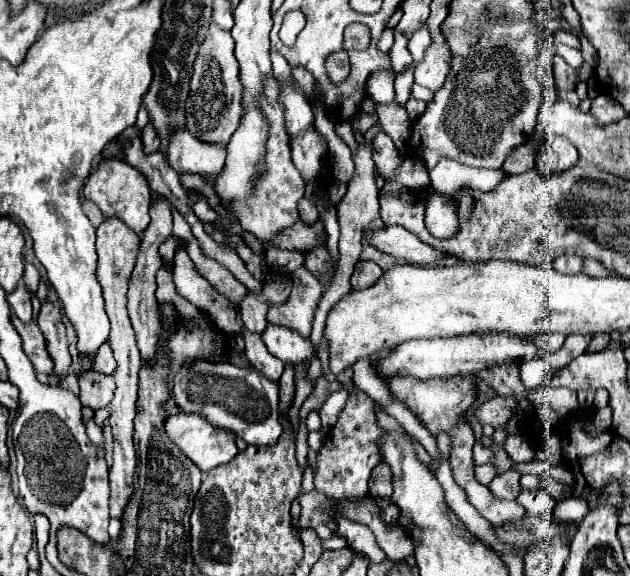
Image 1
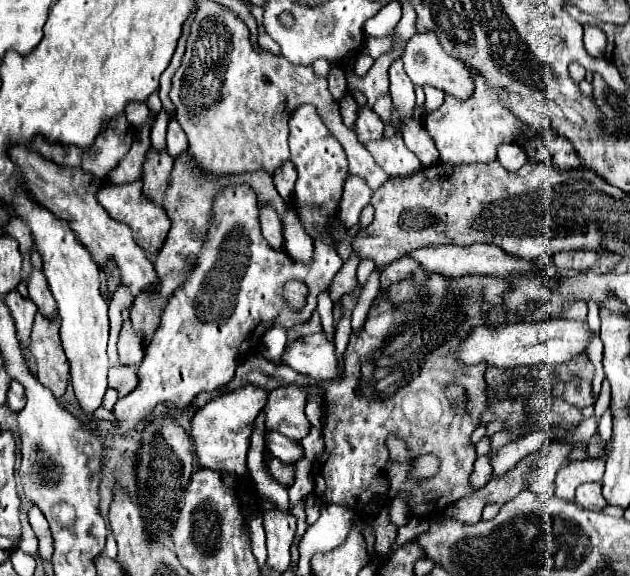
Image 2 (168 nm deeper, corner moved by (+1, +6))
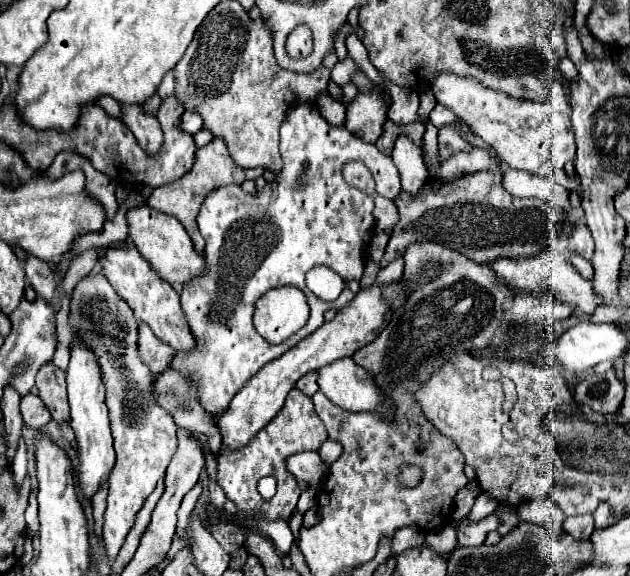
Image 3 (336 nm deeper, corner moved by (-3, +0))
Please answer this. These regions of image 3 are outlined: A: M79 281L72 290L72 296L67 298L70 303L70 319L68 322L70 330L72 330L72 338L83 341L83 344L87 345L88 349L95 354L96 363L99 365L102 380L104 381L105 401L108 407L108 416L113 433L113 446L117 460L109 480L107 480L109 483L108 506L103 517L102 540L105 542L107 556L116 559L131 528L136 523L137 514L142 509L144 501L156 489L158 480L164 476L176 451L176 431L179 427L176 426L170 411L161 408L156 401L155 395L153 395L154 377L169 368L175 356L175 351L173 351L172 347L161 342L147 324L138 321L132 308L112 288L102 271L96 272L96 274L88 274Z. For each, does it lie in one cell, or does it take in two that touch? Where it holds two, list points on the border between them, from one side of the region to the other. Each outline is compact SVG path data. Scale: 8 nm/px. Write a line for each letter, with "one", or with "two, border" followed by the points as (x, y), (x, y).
A: two, border (140, 322), (138, 324), (138, 355), (155, 374)

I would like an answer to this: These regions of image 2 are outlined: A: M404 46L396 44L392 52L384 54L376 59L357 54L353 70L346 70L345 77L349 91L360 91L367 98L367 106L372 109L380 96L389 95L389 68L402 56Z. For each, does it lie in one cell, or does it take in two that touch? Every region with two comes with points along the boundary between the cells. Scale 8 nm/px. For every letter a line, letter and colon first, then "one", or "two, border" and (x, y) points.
A: two, border (375, 59), (363, 75), (357, 75), (353, 69)

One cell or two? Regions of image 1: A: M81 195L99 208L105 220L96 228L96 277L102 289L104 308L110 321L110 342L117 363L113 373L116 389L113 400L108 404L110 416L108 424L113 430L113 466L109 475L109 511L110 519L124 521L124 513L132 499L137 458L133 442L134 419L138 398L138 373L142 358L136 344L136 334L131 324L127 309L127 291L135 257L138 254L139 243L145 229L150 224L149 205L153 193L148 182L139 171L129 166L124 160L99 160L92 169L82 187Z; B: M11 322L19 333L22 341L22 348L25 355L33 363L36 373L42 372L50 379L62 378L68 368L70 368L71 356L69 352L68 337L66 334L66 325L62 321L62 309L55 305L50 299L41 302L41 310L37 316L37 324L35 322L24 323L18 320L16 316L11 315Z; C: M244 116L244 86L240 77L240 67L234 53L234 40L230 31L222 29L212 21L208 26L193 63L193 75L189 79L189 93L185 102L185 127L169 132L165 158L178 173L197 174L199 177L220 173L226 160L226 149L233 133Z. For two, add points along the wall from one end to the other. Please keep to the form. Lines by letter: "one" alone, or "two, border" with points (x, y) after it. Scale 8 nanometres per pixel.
A: two, border (105, 219), (114, 216), (141, 236)
B: two, border (37, 323), (44, 336), (45, 347), (52, 359), (55, 377)
C: two, border (185, 126), (189, 132), (202, 141), (211, 144), (221, 144), (224, 147)

